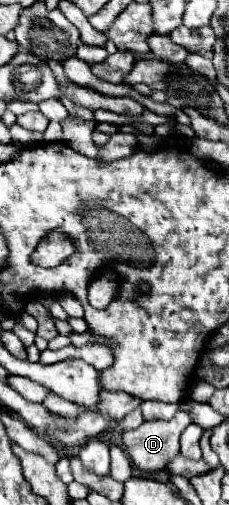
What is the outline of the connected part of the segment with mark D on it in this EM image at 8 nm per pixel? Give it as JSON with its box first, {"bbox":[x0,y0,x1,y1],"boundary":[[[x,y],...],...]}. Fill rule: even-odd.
{"bbox":[123,412,191,470],"boundary":[[[177,412],[171,420],[143,422],[135,430],[123,432],[123,442],[135,466],[141,470],[161,470],[179,454],[179,436],[191,424],[187,412]]]}

